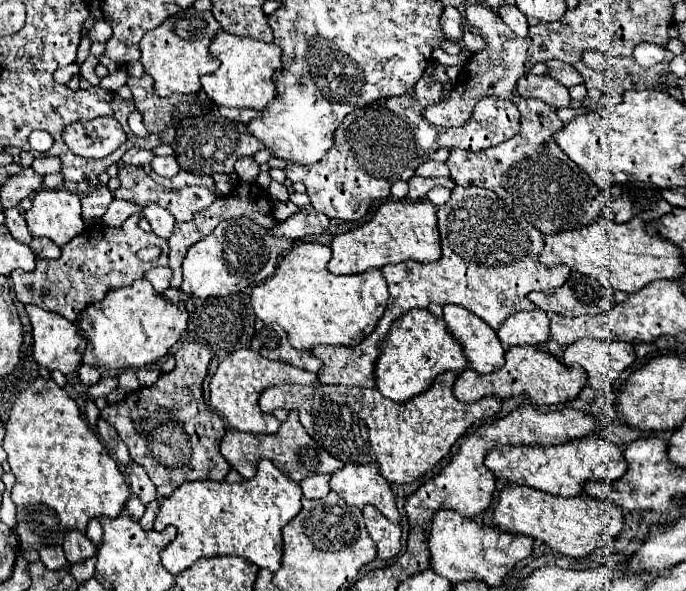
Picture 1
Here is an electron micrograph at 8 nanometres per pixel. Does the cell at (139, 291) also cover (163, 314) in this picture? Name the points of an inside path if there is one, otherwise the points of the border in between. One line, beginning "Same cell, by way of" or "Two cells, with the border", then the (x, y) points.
Same cell, by way of (149, 306)

